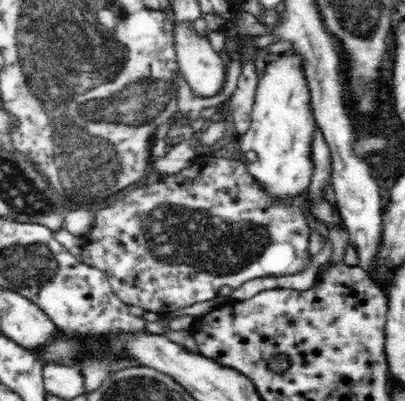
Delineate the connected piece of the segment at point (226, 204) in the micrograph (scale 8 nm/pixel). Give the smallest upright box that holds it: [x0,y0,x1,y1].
[82,154,314,316]

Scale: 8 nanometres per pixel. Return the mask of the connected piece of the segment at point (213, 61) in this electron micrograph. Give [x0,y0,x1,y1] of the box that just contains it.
[173,22,226,98]

